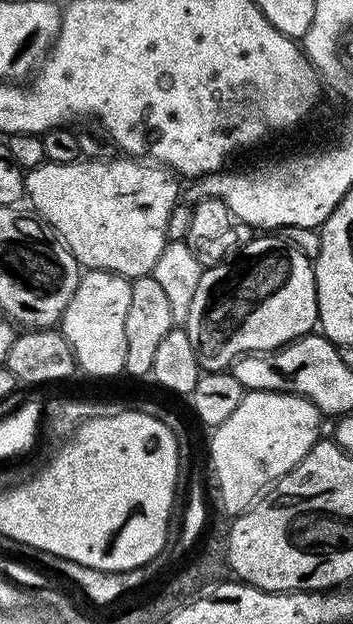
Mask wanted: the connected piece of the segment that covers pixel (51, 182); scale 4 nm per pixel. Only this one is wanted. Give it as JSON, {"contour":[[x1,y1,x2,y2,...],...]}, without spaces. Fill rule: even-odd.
{"contour":[[111,158,108,160,80,159,71,164,41,164,25,173,25,195,34,203,33,211,45,220,78,259,83,269,99,268,127,278,151,275,164,250,168,218,179,203,179,177,165,166,155,166,138,158]]}

